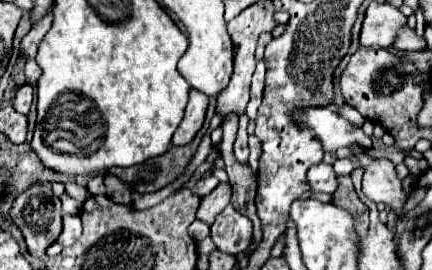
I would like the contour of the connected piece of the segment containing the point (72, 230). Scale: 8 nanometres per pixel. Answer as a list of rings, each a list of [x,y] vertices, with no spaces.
[[[64,215],[62,219],[62,233],[58,235],[58,243],[62,247],[68,247],[72,243],[76,243],[82,235],[82,223],[80,223],[80,217],[78,215]]]

